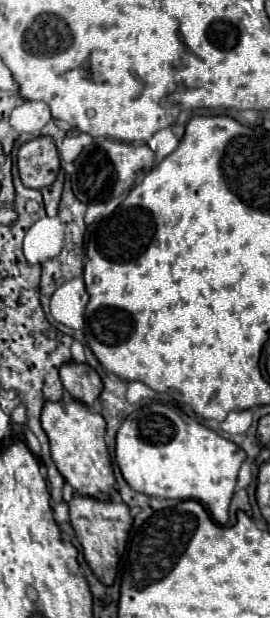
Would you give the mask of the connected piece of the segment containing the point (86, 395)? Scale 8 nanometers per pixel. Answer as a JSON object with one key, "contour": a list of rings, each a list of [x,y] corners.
{"contour":[[[64,362],[60,366],[60,380],[70,396],[84,404],[92,404],[102,392],[102,380],[88,364]]]}

